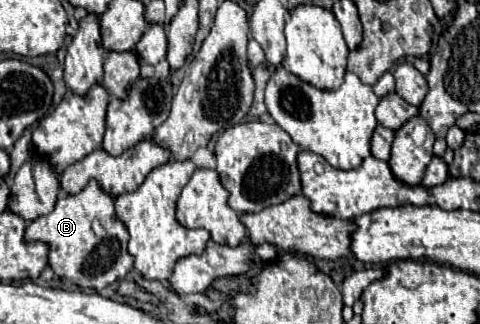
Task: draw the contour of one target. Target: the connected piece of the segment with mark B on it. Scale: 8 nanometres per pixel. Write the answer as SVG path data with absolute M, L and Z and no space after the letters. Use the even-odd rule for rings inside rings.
M95 179L89 181L89 185L81 193L75 193L75 195L63 193L57 199L55 209L51 213L41 215L35 221L31 221L25 233L25 241L49 243L51 245L49 267L53 267L53 271L59 277L83 289L85 287L103 289L115 281L121 281L133 269L133 261L135 261L135 257L127 253L129 233L123 221L117 219L113 197L105 193ZM95 221L103 225L105 237L99 237L93 231Z

